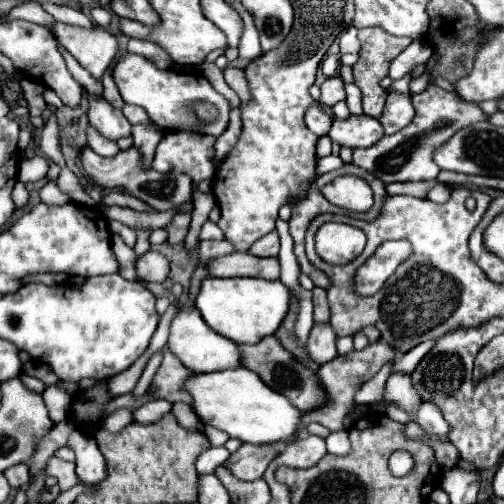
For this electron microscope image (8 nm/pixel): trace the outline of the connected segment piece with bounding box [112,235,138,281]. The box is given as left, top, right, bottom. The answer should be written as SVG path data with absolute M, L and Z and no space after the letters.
M112 235L112 251L120 263L120 275L124 279L136 281L138 275L136 275L136 253L134 253L134 249L126 247L126 243L122 241L120 235Z

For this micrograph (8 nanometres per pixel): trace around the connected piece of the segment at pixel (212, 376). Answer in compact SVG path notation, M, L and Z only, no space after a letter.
M246 367L194 375L184 383L184 387L194 397L194 409L200 421L226 431L230 437L252 445L288 445L298 439L304 413L284 395L272 391L254 371L248 371Z

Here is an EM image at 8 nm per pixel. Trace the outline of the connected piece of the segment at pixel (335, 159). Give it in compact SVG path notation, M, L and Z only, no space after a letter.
M329 155L318 159L317 175L339 169L344 166L344 162L339 156Z

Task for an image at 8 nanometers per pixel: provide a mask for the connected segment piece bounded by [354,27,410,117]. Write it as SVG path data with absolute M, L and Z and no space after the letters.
M382 27L362 29L362 31L358 33L358 37L360 37L360 43L362 43L362 51L360 51L358 63L354 65L354 83L356 83L356 85L360 87L360 91L362 91L364 113L370 117L378 117L378 115L382 114L388 95L387 90L380 86L380 82L388 75L392 59L396 59L396 57L410 45L410 39L388 35Z

